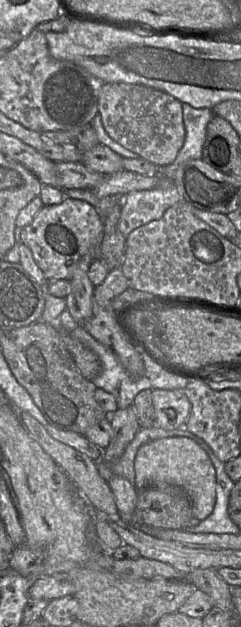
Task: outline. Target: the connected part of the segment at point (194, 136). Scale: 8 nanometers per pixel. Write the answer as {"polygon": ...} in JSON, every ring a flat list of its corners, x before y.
{"polygon":[[182,103,185,140,175,160,172,162,174,166,179,166,188,160,201,159,202,146,206,137,206,126,213,115,212,109,197,109,187,103]]}

